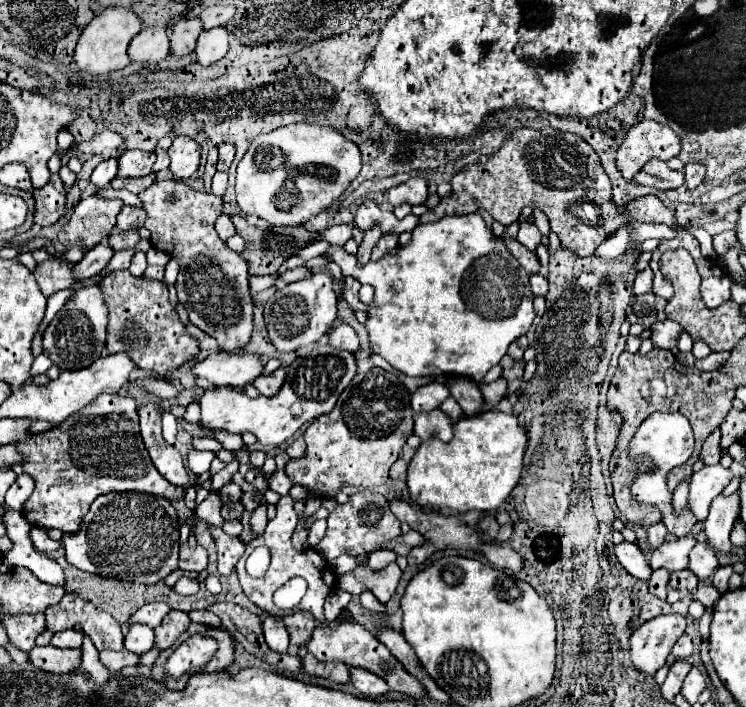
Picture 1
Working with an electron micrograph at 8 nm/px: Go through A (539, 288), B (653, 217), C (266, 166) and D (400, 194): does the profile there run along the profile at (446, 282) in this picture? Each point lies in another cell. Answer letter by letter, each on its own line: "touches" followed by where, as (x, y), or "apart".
A: touches (530, 287)
B: touches (447, 215)
C: apart
D: apart

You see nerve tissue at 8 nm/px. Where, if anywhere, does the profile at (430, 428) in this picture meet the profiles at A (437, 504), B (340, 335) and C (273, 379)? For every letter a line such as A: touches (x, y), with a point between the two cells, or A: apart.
A: touches (441, 439)
B: apart
C: apart

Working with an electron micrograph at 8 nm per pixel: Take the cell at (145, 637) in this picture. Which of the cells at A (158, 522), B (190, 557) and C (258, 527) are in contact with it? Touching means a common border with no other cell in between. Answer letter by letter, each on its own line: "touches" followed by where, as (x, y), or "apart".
A: apart
B: apart
C: apart

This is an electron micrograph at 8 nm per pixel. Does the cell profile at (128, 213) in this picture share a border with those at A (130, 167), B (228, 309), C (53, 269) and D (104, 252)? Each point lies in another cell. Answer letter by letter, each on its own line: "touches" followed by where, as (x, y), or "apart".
A: apart
B: touches (146, 215)
C: apart
D: apart

